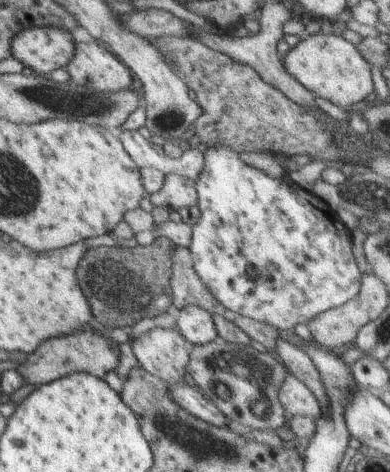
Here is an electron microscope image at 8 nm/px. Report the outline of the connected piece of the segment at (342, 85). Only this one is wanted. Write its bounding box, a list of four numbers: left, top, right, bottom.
[282,30,373,110]

